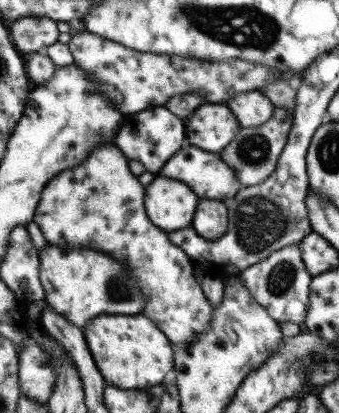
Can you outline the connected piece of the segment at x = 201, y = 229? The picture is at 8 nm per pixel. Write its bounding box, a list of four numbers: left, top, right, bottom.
[192,200,226,240]

